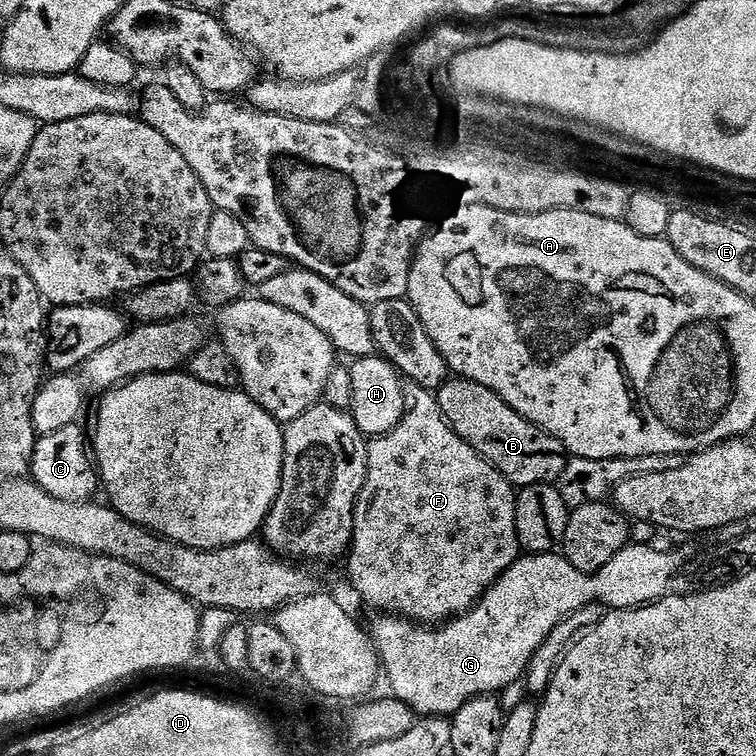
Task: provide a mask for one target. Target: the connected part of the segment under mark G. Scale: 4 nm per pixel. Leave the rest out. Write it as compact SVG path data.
M629 543L628 547L614 554L606 566L597 572L587 573L578 570L560 554L525 555L515 560L495 584L489 588L486 595L468 612L457 616L443 626L425 626L403 616L380 614L370 626L371 640L380 656L383 675L392 687L391 695L400 699L414 713L421 717L441 716L450 718L463 704L470 702L475 696L491 696L500 694L503 688L508 688L516 679L523 677L528 670L532 656L550 638L550 634L574 610L582 610L587 604L603 604L608 610L622 610L625 604L640 603L651 600L661 592L664 584L672 585L676 571L684 567L685 557L678 553L659 552L648 544Z

